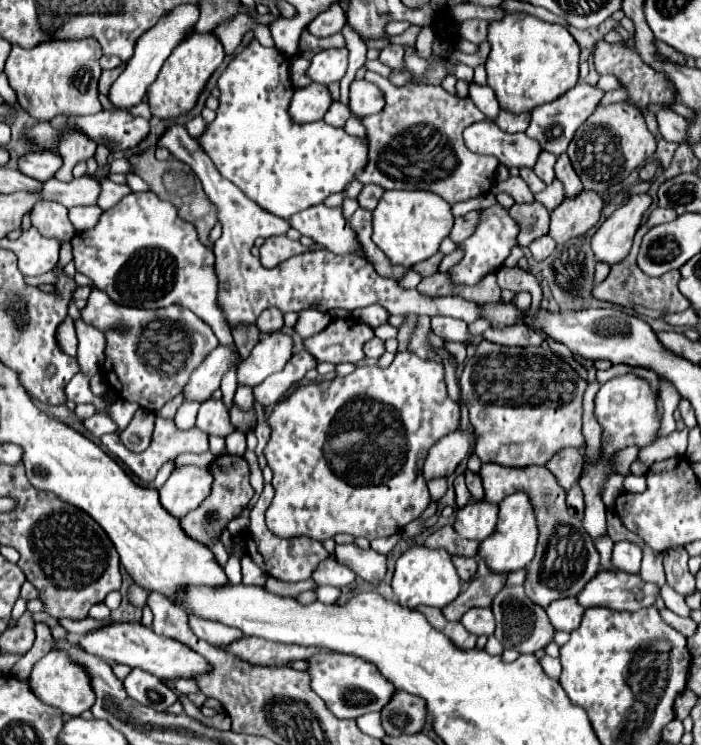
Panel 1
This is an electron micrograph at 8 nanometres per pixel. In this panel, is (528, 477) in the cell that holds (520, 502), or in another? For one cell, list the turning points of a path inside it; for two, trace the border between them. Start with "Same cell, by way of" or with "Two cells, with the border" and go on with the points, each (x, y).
Two cells, with the border (498, 505), (502, 503), (502, 500), (506, 499), (506, 496), (519, 491), (527, 492), (534, 503), (539, 538), (534, 559), (527, 567)

